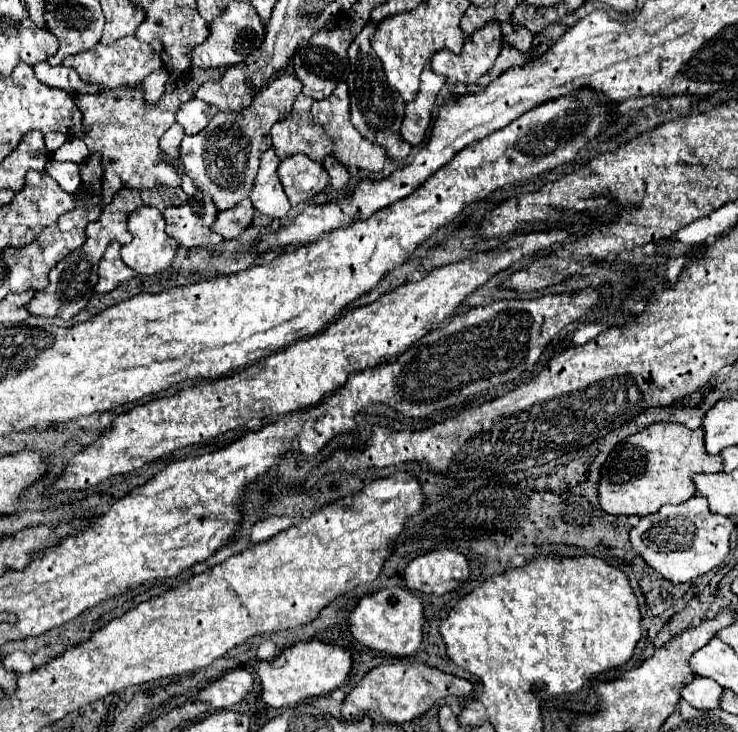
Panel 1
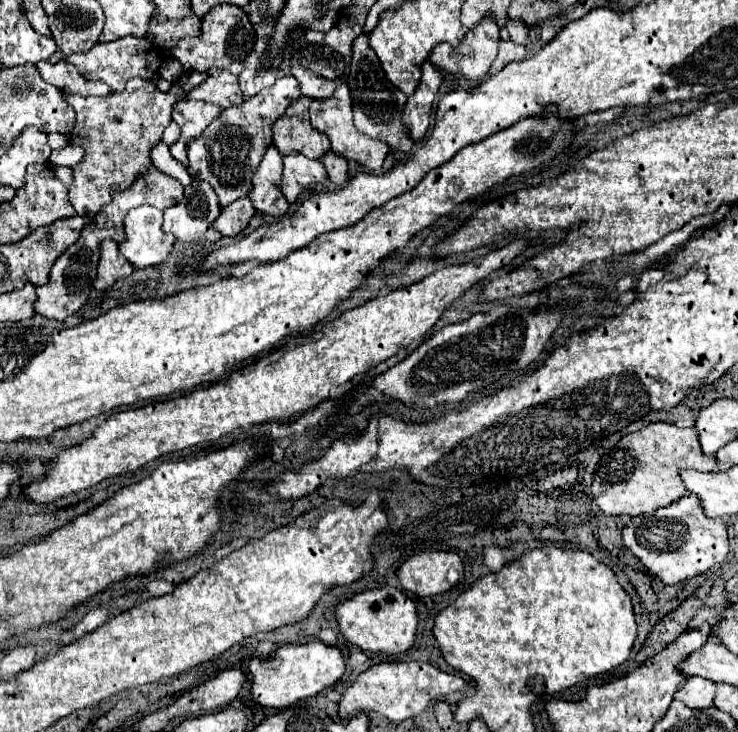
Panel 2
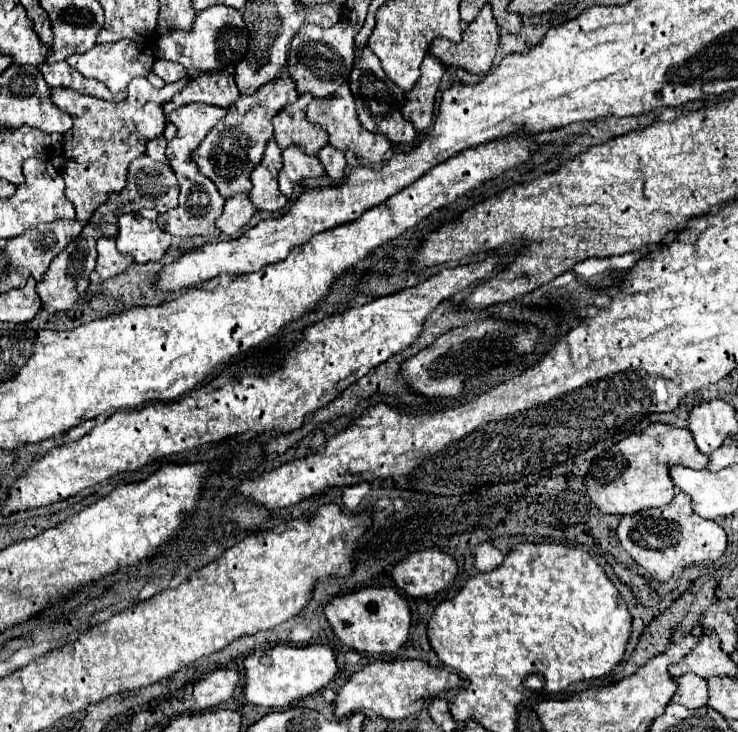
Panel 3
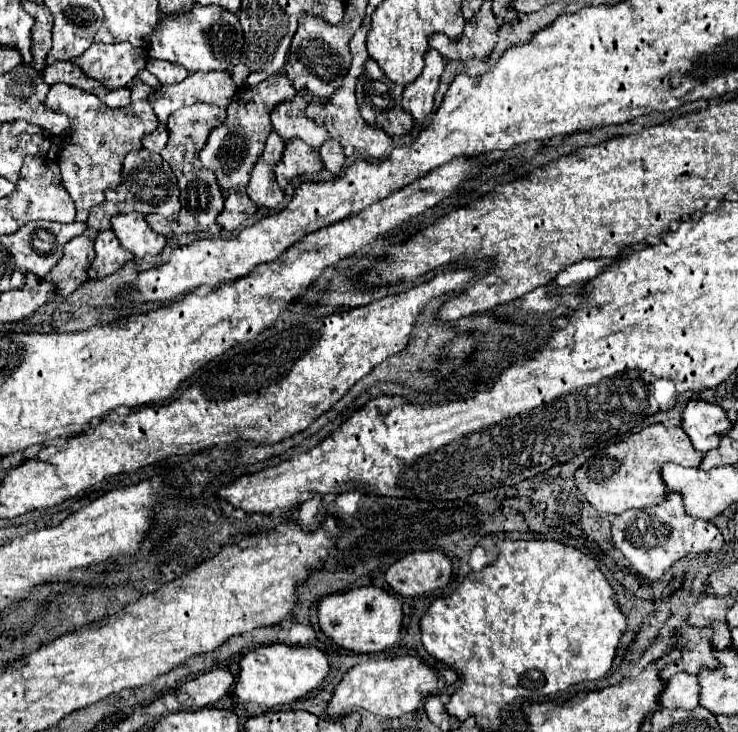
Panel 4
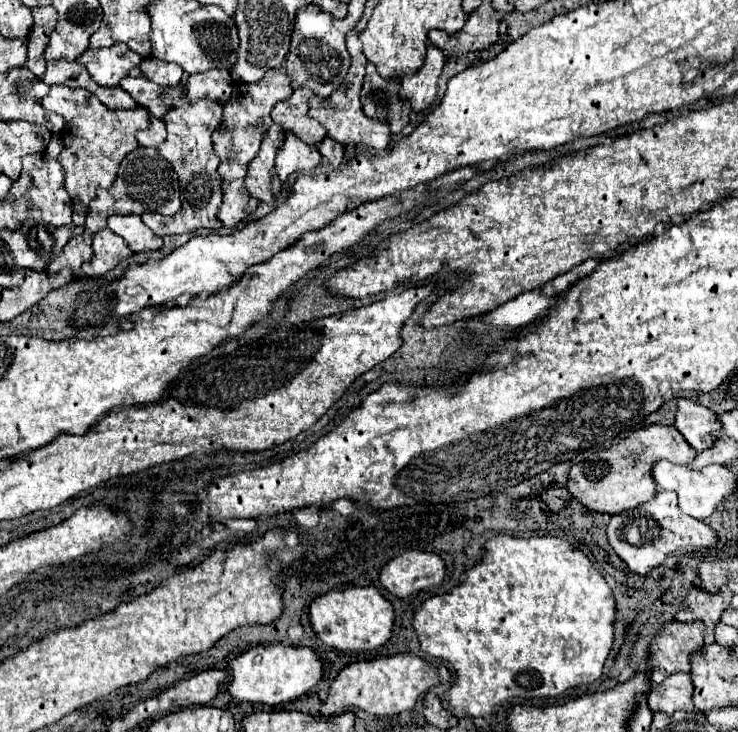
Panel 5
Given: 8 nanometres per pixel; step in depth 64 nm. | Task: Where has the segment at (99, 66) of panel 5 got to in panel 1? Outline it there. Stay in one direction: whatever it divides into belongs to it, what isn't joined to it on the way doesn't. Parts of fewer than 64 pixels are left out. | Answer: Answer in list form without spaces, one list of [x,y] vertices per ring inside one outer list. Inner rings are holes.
[[[134,34],[116,40],[114,44],[96,44],[94,48],[68,56],[62,60],[64,66],[70,66],[78,72],[78,76],[88,84],[100,84],[102,88],[126,88],[142,82],[150,72],[162,66],[158,52],[154,52],[148,44],[142,44]]]

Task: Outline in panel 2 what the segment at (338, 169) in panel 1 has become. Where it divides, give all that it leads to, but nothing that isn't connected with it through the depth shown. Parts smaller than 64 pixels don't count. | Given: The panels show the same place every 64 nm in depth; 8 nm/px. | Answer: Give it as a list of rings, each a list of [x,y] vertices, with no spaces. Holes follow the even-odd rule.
[[[328,150],[324,156],[322,156],[322,162],[326,166],[326,172],[328,172],[328,178],[336,184],[336,186],[344,186],[348,182],[348,164],[346,160],[340,156],[336,156],[332,150]]]

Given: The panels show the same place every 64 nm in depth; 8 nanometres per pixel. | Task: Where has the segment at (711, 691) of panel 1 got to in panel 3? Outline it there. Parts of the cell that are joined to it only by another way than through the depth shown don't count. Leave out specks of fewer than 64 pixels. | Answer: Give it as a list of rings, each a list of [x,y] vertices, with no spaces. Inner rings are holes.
[[[682,674],[676,678],[676,692],[670,700],[670,704],[682,704],[686,708],[700,708],[706,706],[708,700],[708,688],[706,680],[694,674]]]

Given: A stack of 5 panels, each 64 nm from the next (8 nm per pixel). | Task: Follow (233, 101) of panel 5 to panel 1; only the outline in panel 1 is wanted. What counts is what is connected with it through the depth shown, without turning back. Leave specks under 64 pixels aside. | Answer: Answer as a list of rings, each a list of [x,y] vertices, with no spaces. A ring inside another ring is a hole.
[[[282,74],[274,78],[264,90],[260,90],[248,108],[240,112],[218,112],[204,132],[182,138],[180,158],[184,162],[186,174],[194,180],[196,188],[212,194],[218,210],[228,210],[240,200],[248,198],[258,172],[260,156],[272,146],[268,132],[276,122],[288,116],[292,102],[300,92],[300,80],[296,80],[292,74]]]

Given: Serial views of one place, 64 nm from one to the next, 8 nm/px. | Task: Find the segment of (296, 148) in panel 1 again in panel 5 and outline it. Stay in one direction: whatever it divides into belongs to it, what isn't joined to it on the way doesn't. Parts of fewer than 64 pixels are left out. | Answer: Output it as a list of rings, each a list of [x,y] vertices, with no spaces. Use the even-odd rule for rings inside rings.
[[[308,88],[294,90],[288,100],[282,100],[274,106],[272,118],[284,126],[284,130],[292,130],[302,142],[316,146],[326,136],[324,126],[308,116],[308,100],[312,92]]]

